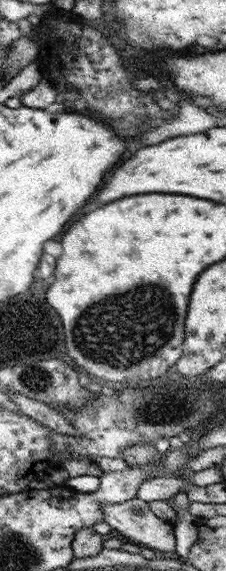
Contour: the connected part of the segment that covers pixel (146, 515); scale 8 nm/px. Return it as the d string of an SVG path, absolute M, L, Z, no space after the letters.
M138 496L119 504L104 504L104 520L120 535L153 550L176 551L173 524L156 517Z

